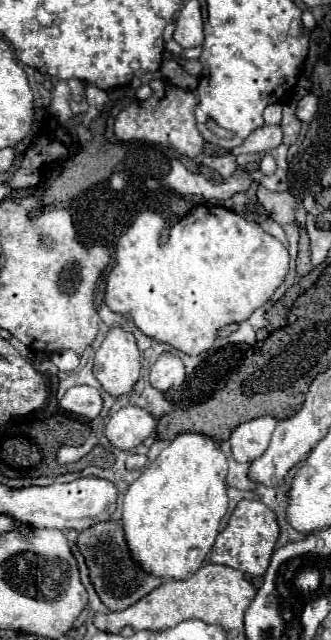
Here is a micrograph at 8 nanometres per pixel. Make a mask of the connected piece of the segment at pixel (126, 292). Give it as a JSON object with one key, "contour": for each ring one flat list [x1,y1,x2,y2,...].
{"contour":[[200,205,196,209,192,209,184,219,180,219,172,229,170,229,170,239,166,245,160,245,160,215,158,213,152,213,152,211,144,211,136,217,136,221,122,233,118,245,116,245,116,265,114,269,110,271,108,275,108,281,106,281,106,295,104,295,104,303,110,307,110,311,116,311,128,319,134,321,134,325,148,337,152,337,154,341,162,341,162,343,168,343,172,345,174,349,186,353,186,355,202,355,206,353,220,327,226,327,230,323,242,323,246,321,258,307,262,307,266,301,272,299,274,291,280,287,280,283,284,281,286,277,286,271,288,271,288,253,286,253,286,247,274,239,272,235,268,235,264,229,258,223,254,221,246,221,244,217,224,209,223,206,218,205]]}

